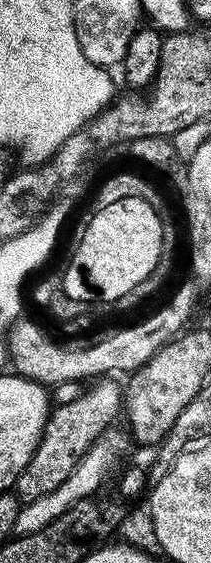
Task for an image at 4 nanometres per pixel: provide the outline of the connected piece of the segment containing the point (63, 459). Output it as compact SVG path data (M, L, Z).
M95 380L79 397L72 399L72 403L55 404L51 408L40 443L32 459L28 459L28 467L24 467L24 471L18 476L16 492L19 501L25 503L40 499L40 495L56 491L56 487L60 487L60 483L64 483L64 479L72 475L83 455L96 443L96 439L100 439L102 432L117 422L114 420L120 417L120 410L124 405L124 389L122 393L121 387L114 381L117 380Z

